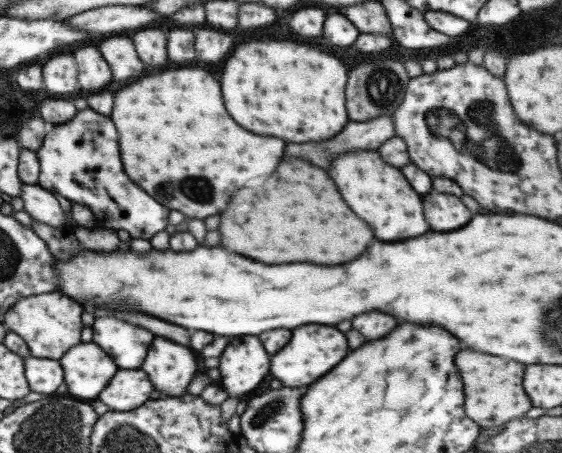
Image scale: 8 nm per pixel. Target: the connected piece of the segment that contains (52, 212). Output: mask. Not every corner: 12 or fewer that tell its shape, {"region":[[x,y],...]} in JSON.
{"region":[[22,183],[23,211],[32,221],[60,228],[57,198],[38,184]]}

